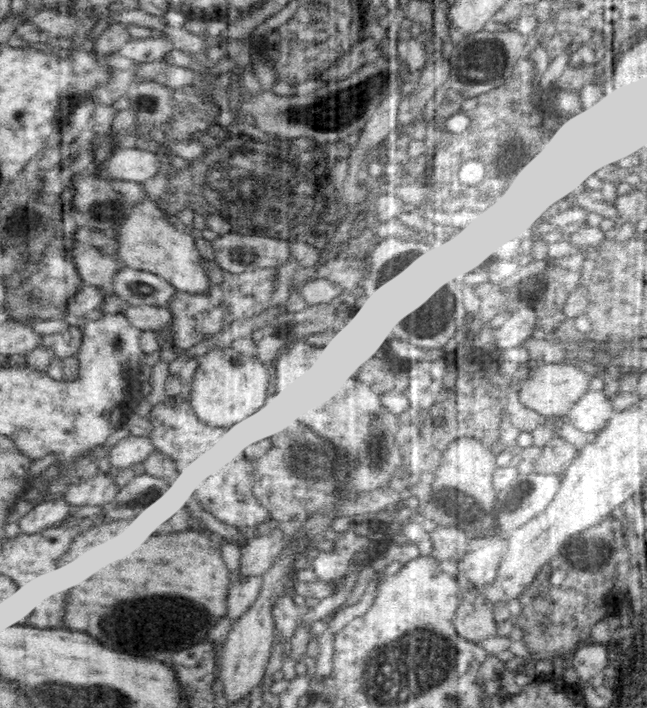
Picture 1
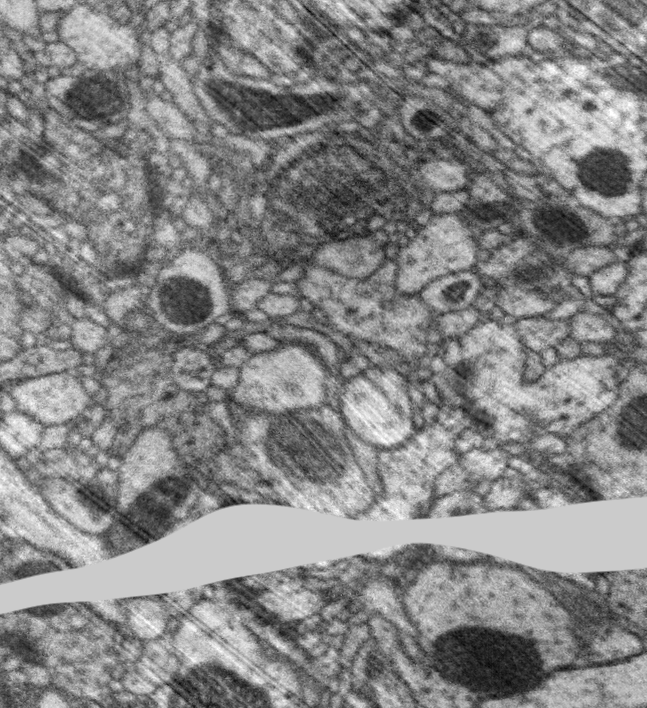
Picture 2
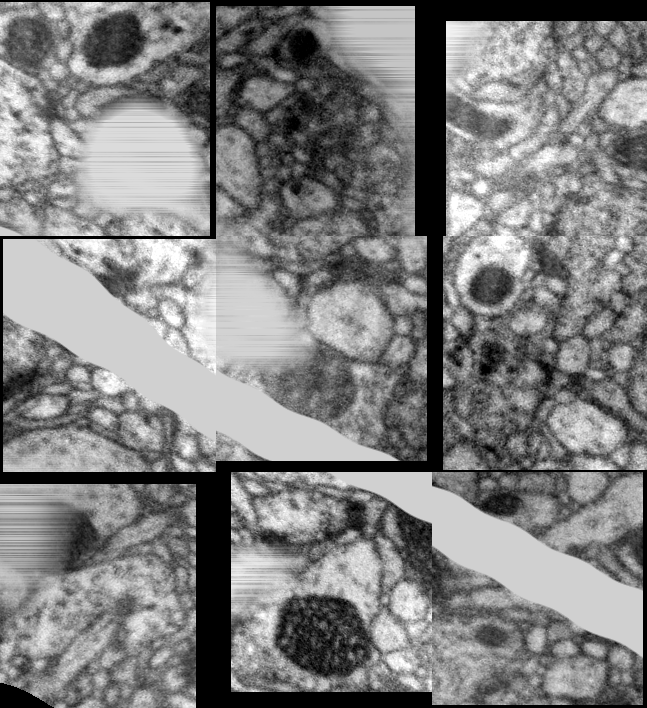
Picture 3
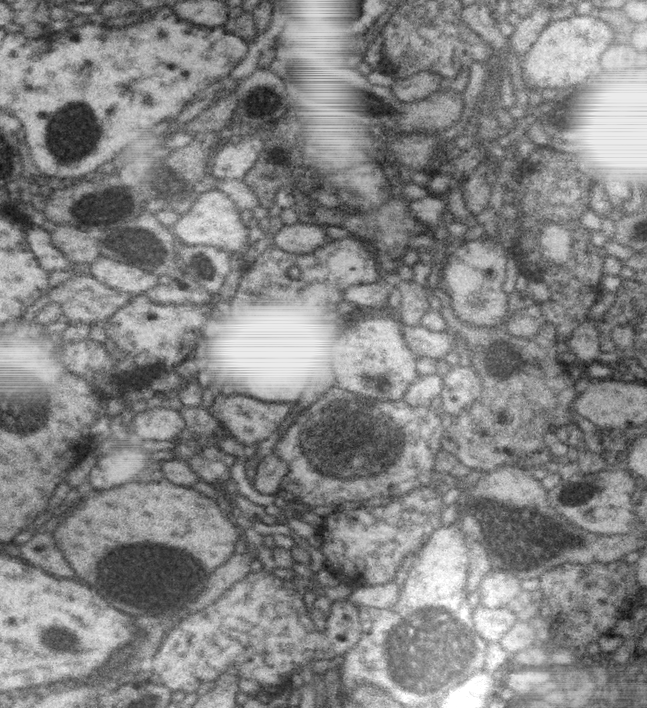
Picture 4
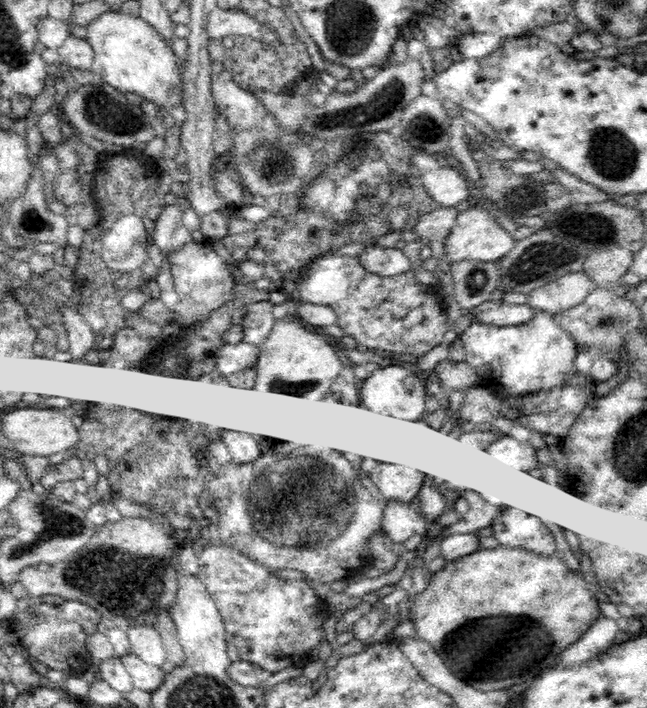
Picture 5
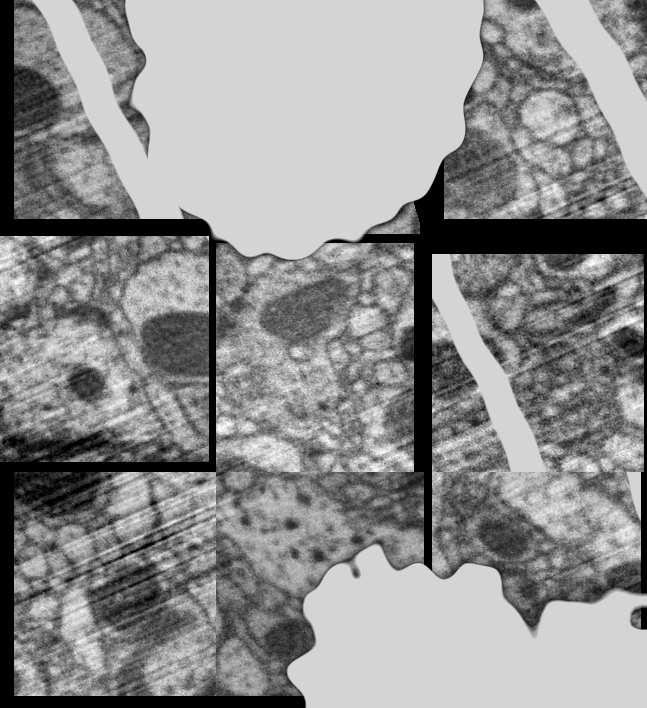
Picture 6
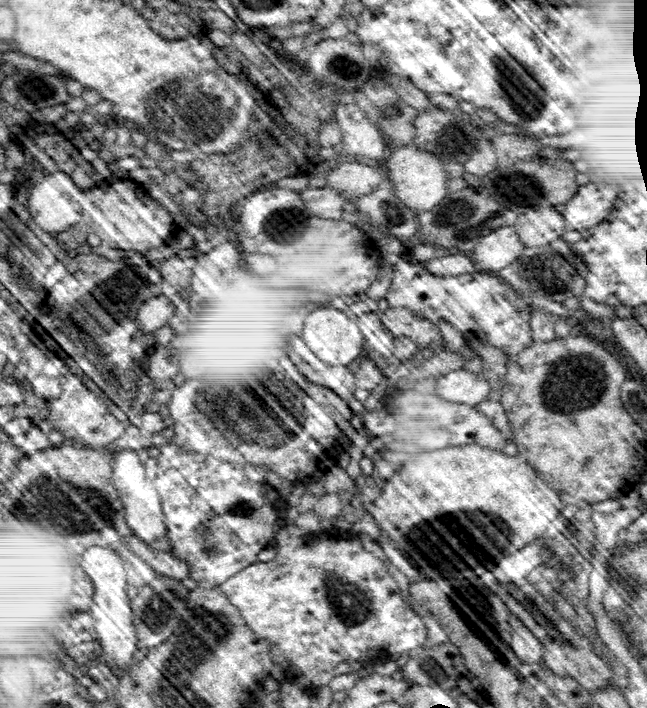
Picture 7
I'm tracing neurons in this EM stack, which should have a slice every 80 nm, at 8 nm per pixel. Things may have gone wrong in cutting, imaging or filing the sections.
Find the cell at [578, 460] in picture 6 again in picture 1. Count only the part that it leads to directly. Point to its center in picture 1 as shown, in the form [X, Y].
[238, 252]

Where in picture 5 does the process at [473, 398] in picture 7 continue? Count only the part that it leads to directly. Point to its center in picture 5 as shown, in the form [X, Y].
[509, 455]

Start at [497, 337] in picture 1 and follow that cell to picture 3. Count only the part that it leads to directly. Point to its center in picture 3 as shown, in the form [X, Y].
[572, 357]

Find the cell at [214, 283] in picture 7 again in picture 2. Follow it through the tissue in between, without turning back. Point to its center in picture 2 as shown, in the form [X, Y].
[273, 382]

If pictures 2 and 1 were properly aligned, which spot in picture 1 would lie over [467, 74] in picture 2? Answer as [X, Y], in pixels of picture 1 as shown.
[104, 57]

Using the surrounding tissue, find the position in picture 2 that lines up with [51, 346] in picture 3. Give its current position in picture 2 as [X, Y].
[559, 430]

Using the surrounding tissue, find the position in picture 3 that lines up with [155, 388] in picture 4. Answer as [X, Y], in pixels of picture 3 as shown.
[144, 288]

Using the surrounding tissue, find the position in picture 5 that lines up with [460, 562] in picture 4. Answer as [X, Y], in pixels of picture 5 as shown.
[181, 622]

